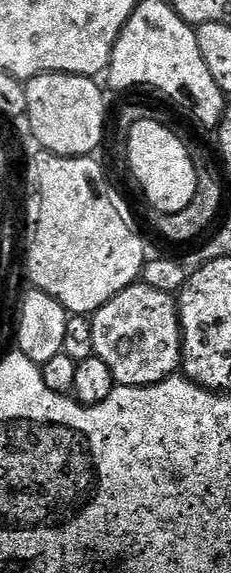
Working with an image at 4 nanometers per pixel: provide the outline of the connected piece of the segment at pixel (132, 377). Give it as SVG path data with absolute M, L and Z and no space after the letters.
M125 290L92 315L92 347L118 385L141 388L158 384L180 369L183 360L173 360L173 352L169 352L169 308L179 308L170 292L163 296L161 290L157 290L157 296L129 296Z

